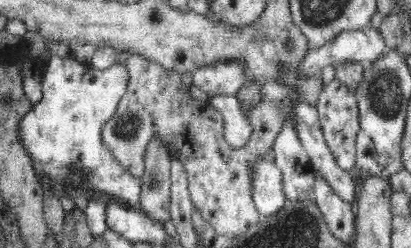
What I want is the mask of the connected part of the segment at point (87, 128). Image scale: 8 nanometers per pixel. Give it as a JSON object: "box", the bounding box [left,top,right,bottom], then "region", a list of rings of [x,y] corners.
{"box":[19,55,142,209],"region":[[[56,55],[50,56],[52,61],[48,65],[48,69],[44,71],[44,77],[41,77],[42,84],[42,93],[44,93],[44,97],[42,97],[42,101],[38,103],[38,105],[34,105],[32,109],[28,109],[24,115],[22,115],[22,119],[19,120],[19,140],[20,143],[23,143],[23,147],[27,150],[27,155],[31,156],[31,162],[34,163],[35,175],[42,175],[42,173],[46,173],[48,178],[50,178],[50,184],[52,185],[66,185],[66,189],[68,191],[72,191],[74,193],[77,192],[85,192],[85,189],[92,189],[92,191],[96,191],[96,193],[108,193],[108,195],[114,195],[114,199],[118,199],[120,204],[126,203],[126,205],[130,205],[130,208],[139,209],[140,207],[140,191],[142,191],[141,179],[134,178],[115,158],[111,153],[109,148],[104,144],[102,138],[102,129],[107,121],[114,115],[122,96],[126,93],[127,85],[129,82],[129,73],[127,72],[125,65],[117,62],[114,65],[107,67],[106,69],[96,69],[92,65],[81,64],[75,58],[72,59],[70,57],[58,57]]]}

